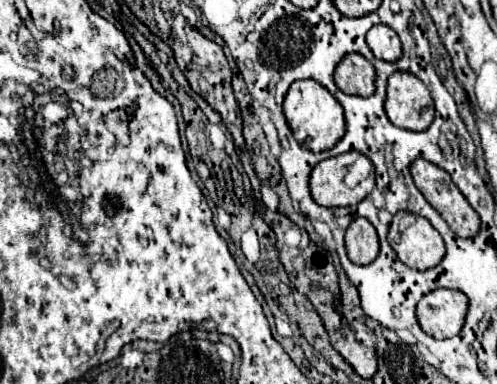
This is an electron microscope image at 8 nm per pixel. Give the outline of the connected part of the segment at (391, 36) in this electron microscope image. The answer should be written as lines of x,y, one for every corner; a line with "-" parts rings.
374,25
366,33
366,41
368,41
368,47
370,47
370,51
374,53
376,59
394,61
402,55
400,39
398,39
396,31
390,29
388,25

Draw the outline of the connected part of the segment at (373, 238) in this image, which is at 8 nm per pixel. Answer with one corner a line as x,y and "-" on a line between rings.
356,217
350,227
346,229
346,253
348,259
356,265
368,265
376,259
380,247
378,247
378,235
376,229
368,219

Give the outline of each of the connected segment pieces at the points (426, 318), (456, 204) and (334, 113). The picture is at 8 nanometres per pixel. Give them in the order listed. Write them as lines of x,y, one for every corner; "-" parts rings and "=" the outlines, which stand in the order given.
434,289
416,305
416,319
422,331
434,339
446,339
460,333
468,309
462,291
=
416,159
410,163
410,175
418,187
418,191
426,197
426,201
442,215
442,219
450,225
450,229
460,235
460,237
474,237
480,229
480,217
478,213
470,207
470,203
464,199
464,195
460,193
460,189
454,185
454,181
450,179
450,175
436,167
434,163
426,161
426,159
=
312,79
294,81
290,85
290,89
284,97
284,103
282,103
282,111
288,121
288,127
294,133
294,139
304,149
310,149
316,153
324,151
324,149
332,149
346,133
342,105
320,83
316,83

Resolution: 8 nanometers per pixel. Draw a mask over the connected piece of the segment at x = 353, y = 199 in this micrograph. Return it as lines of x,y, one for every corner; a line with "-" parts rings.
348,151
320,161
310,173
310,195
322,207
350,207
358,205
374,189
374,173
354,189
344,183
346,167
356,161
360,153

